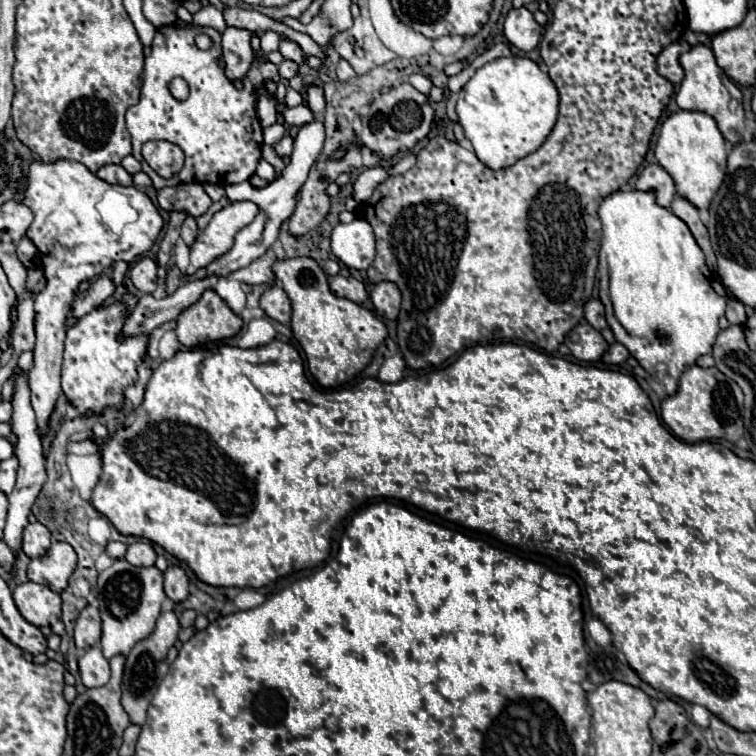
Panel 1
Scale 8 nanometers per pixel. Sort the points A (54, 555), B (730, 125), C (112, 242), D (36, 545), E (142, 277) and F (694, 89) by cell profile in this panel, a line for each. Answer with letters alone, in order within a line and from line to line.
A
B F
C
D
E

